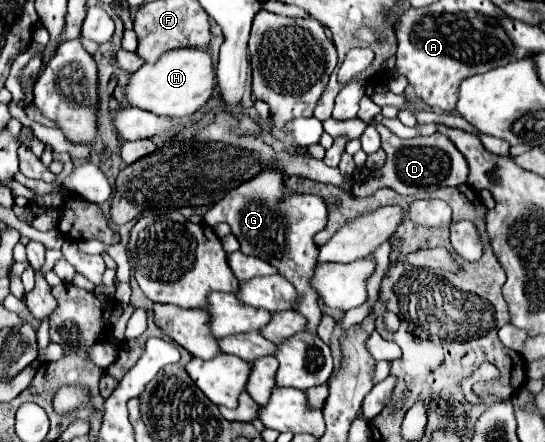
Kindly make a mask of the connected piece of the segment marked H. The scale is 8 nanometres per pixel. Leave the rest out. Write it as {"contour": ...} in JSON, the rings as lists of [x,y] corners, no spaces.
{"contour":[[[183,48],[183,50],[167,52],[165,56],[161,56],[157,64],[143,64],[131,76],[125,94],[131,106],[161,116],[185,118],[201,110],[213,98],[215,88],[217,88],[217,78],[215,78],[211,54],[201,48]]]}

